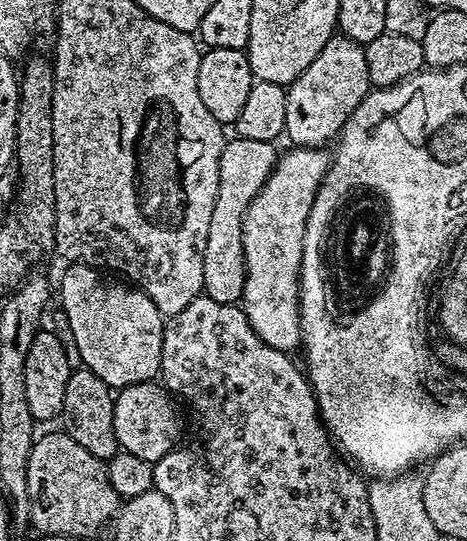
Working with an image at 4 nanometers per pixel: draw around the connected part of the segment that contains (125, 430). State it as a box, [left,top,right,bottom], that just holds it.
[114,382,182,462]

